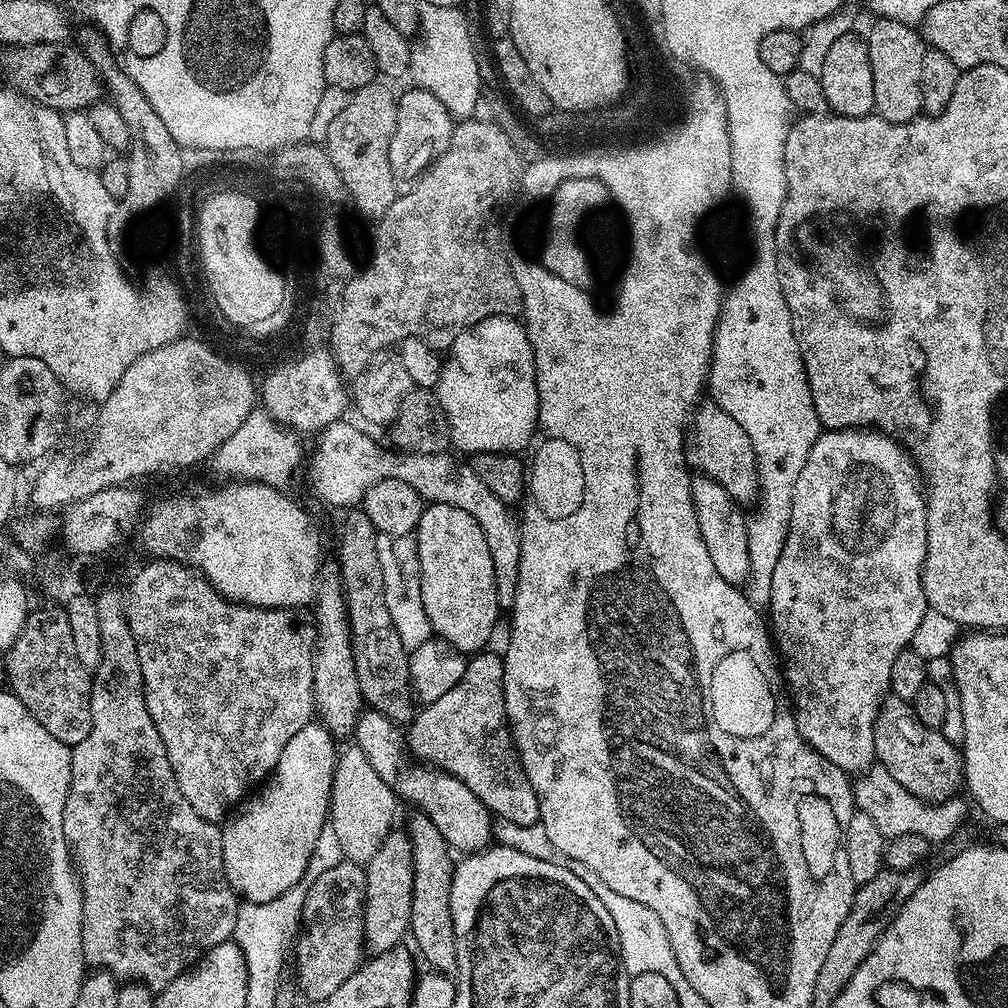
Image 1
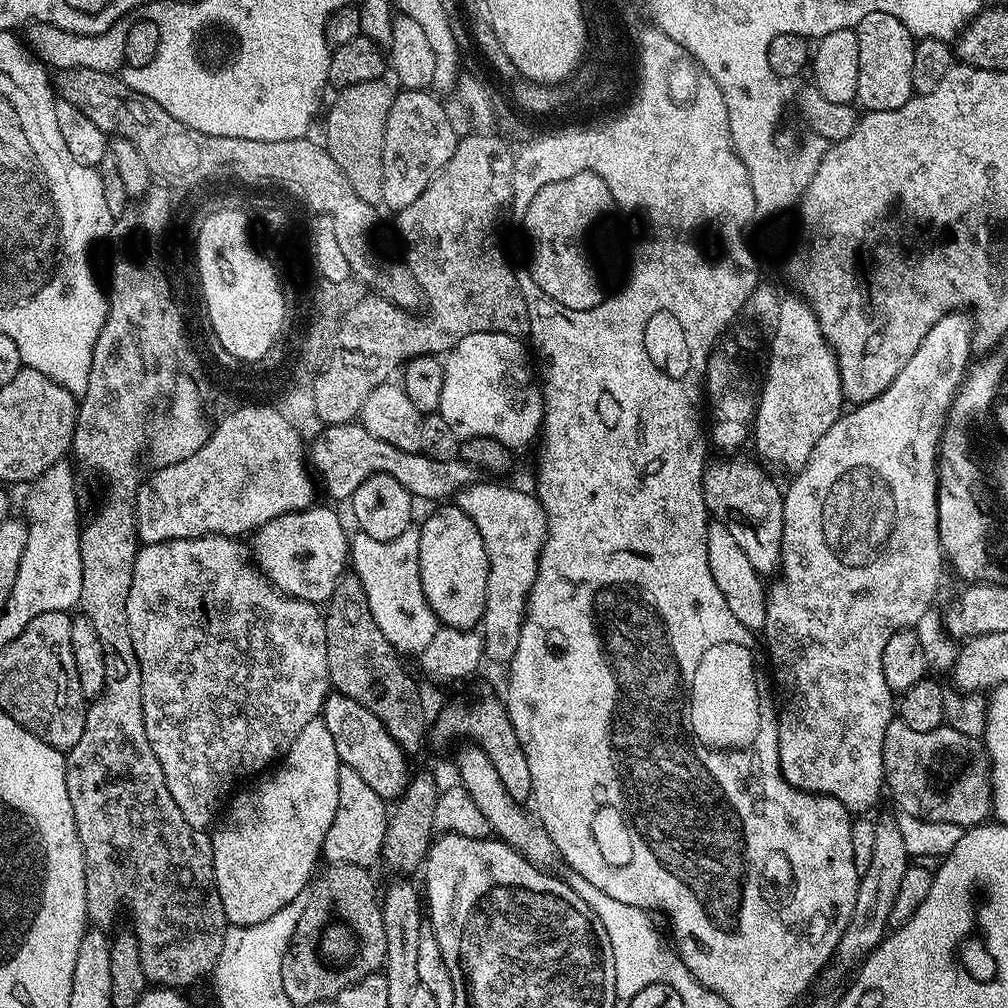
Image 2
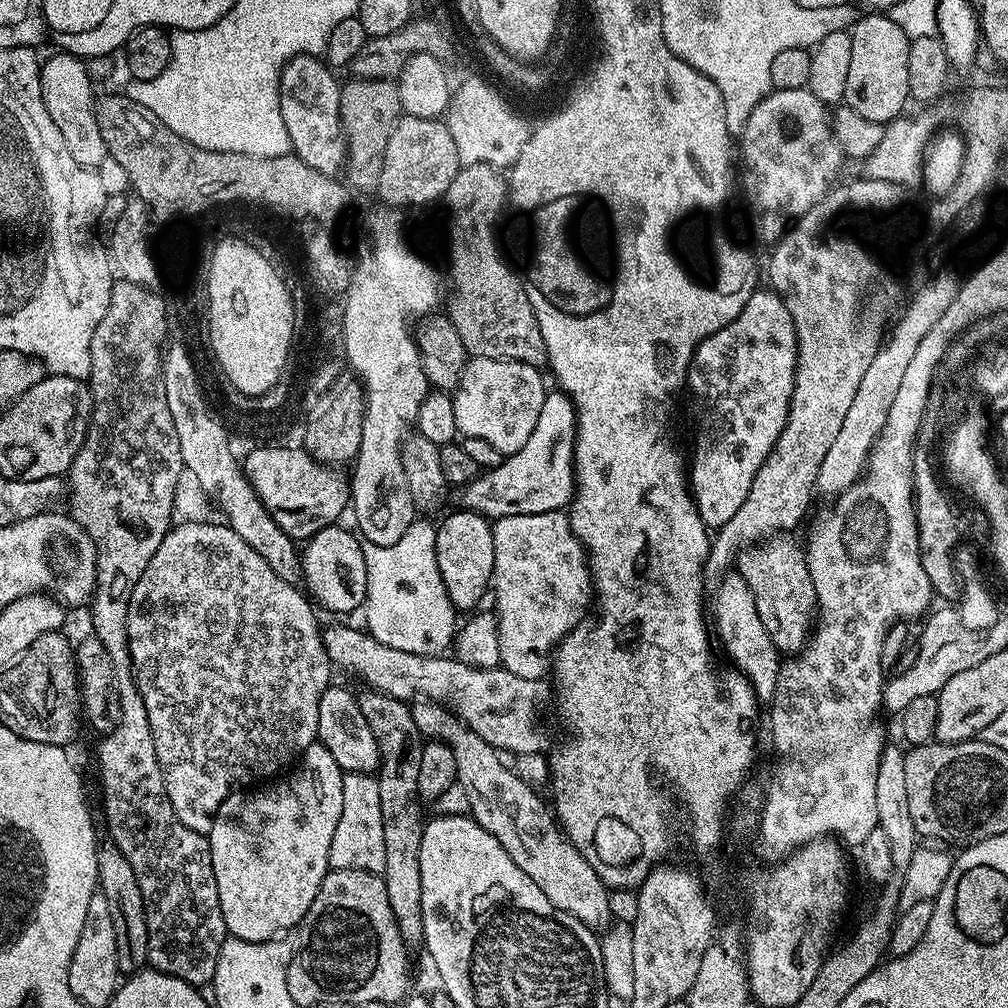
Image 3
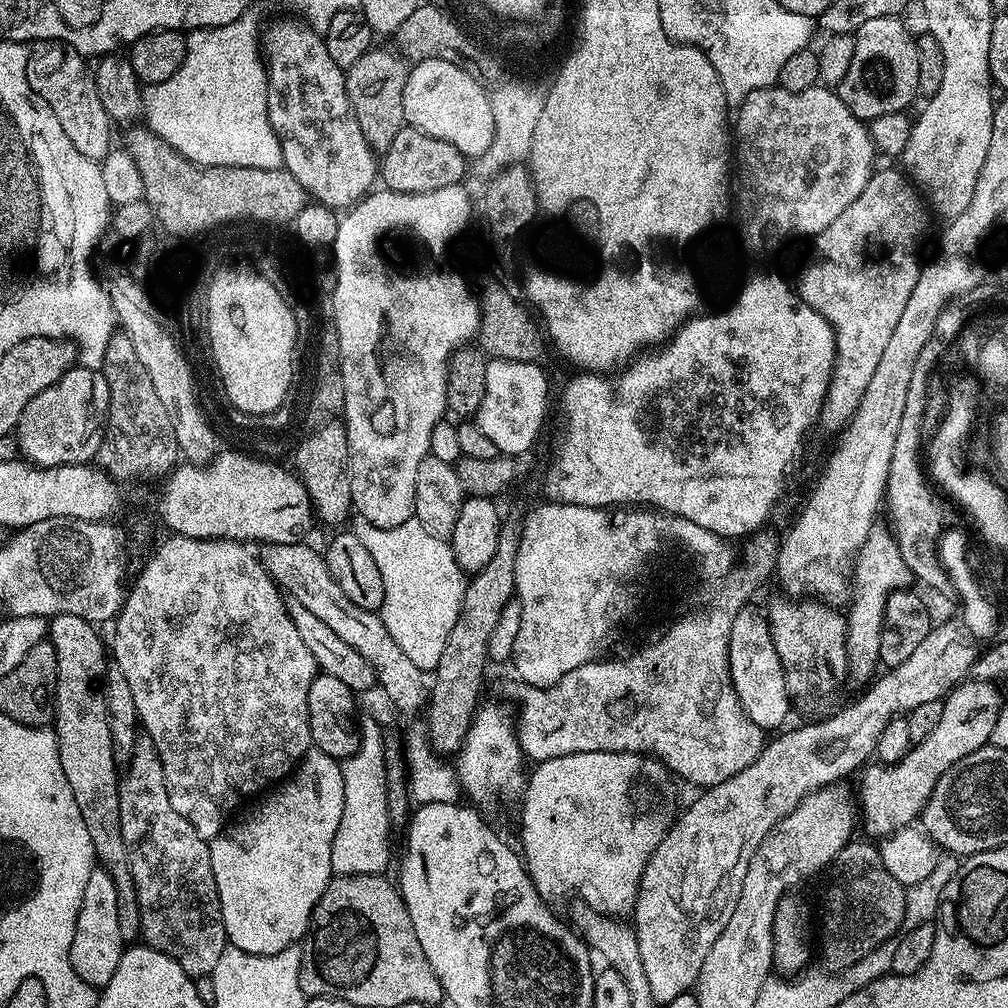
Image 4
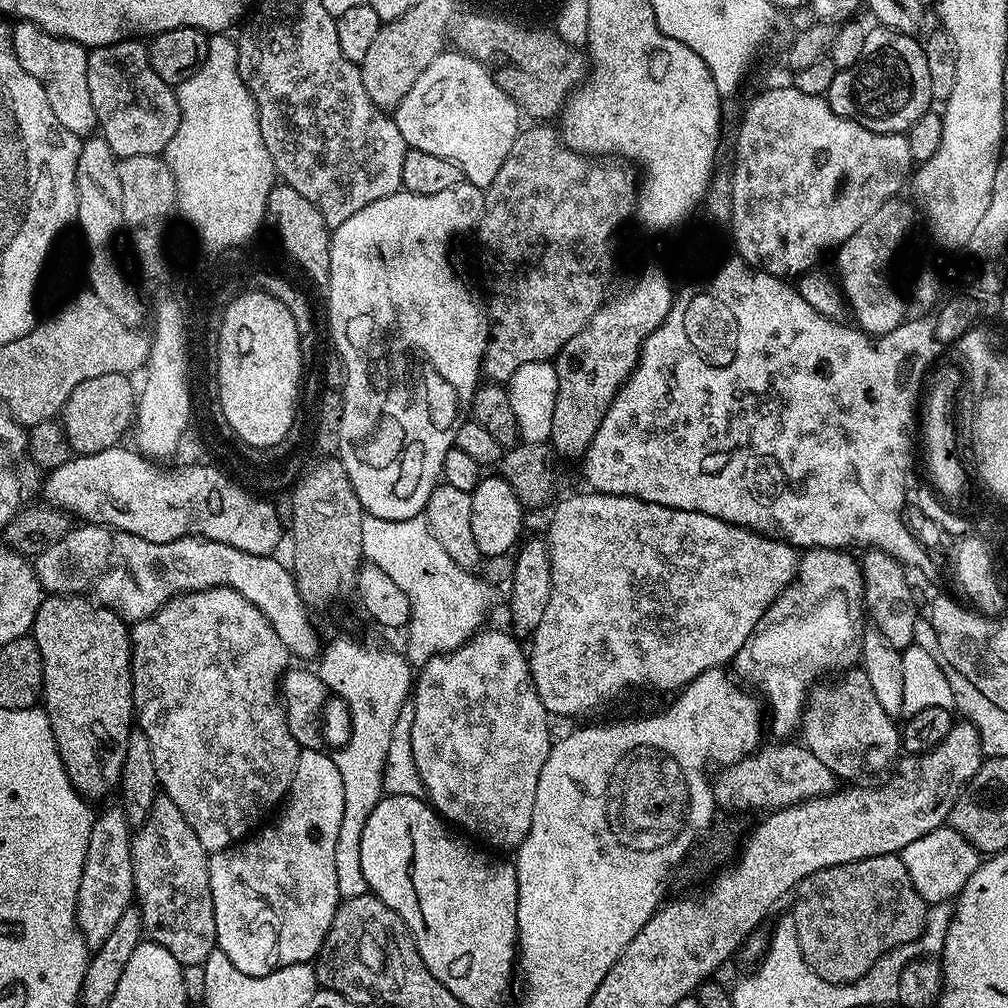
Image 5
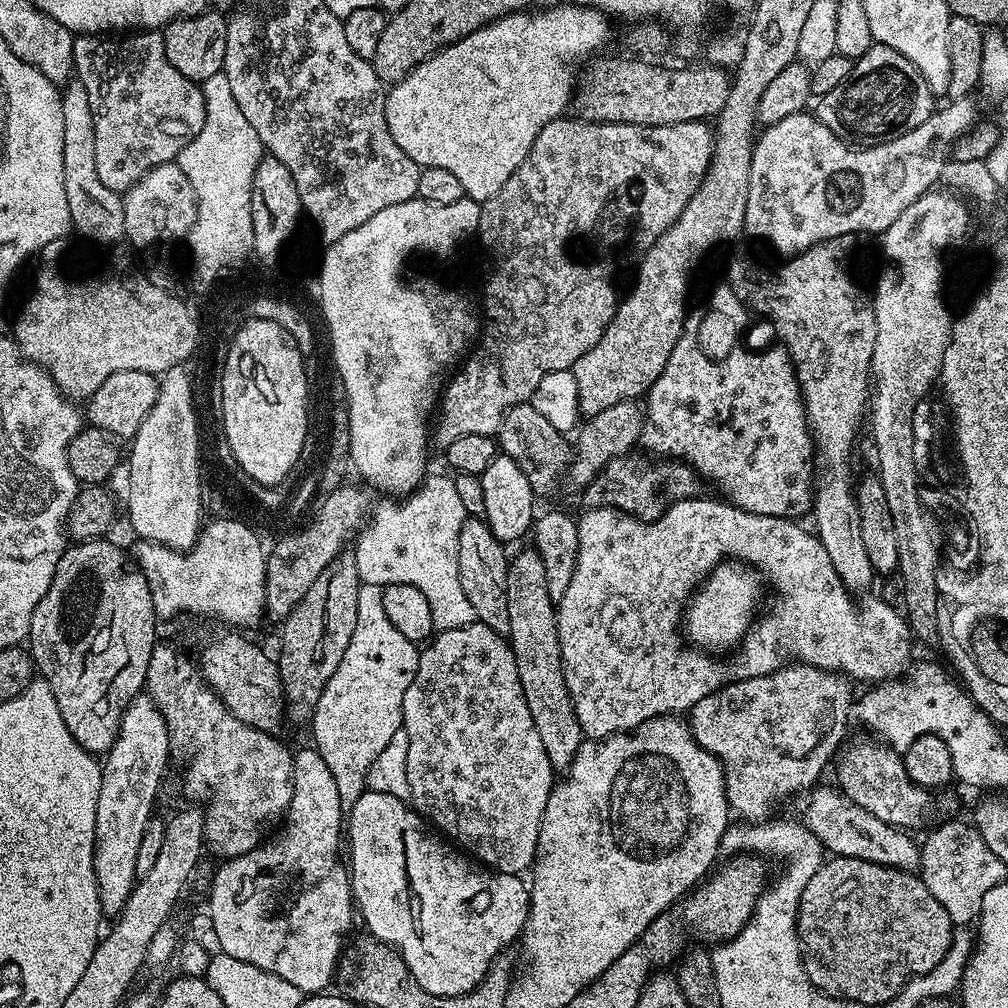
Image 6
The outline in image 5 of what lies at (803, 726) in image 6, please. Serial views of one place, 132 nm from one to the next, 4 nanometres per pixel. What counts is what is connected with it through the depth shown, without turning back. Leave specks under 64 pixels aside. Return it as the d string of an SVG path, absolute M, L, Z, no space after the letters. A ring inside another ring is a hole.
M809 548L807 549L807 551L805 551L803 553L803 555L801 555L799 557L797 566L796 566L796 578L795 580L792 581L791 584L788 585L787 588L784 589L783 592L781 592L780 597L778 599L776 599L776 601L774 601L774 603L767 608L766 611L764 611L764 613L762 614L762 618L760 619L760 621L758 622L758 626L754 626L754 630L752 631L752 633L750 634L750 638L746 638L746 642L744 643L744 645L738 650L738 654L736 655L735 661L734 661L734 667L736 667L736 672L738 675L741 676L742 679L745 680L746 683L748 684L753 684L754 687L757 688L757 690L755 689L755 691L757 693L759 693L759 695L762 697L763 700L763 696L764 695L764 700L763 703L766 705L767 708L767 704L768 703L768 708L770 711L772 711L772 732L774 735L776 735L776 738L788 738L791 736L788 736L791 734L791 732L795 733L797 731L797 729L799 729L800 726L800 717L804 715L804 706L805 703L807 701L808 698L808 693L812 691L814 685L817 683L817 681L819 681L821 679L820 676L823 674L823 672L836 672L839 673L841 670L848 670L851 669L853 667L853 665L855 665L857 663L857 661L859 661L860 658L860 642L858 637L861 635L862 632L862 627L860 628L860 614L862 615L862 597L863 597L863 574L861 572L861 561L859 559L857 559L857 557L855 556L852 557L853 553L851 551L842 549L842 548Z

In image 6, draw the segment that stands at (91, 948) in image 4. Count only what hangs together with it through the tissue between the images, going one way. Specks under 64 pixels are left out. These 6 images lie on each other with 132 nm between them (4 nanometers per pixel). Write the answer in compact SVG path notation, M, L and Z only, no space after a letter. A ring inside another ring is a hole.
M141 694L133 698L128 703L128 709L124 712L124 717L120 723L118 730L118 738L114 738L114 746L110 746L110 750L103 757L102 771L100 774L100 789L98 790L98 810L96 811L96 849L94 850L94 874L96 875L96 885L98 886L98 898L100 899L100 910L105 917L115 918L120 915L122 906L126 906L126 898L130 898L132 893L132 885L136 883L138 877L136 875L136 863L138 862L138 845L142 843L142 834L146 834L146 826L148 821L153 819L154 812L152 807L156 804L156 795L160 792L160 783L164 780L164 766L170 760L170 749L168 746L168 731L166 730L166 722L162 718L162 714L158 710L158 706L152 700L151 696Z

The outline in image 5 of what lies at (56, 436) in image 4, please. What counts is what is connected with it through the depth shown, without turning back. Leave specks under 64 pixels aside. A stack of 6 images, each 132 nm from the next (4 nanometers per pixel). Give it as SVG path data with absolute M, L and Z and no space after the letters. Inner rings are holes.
M122 372L102 374L98 378L90 378L82 382L70 394L64 403L62 413L62 427L64 437L68 440L68 447L76 454L94 454L98 450L117 447L124 435L129 435L137 415L137 389L132 389L132 384L127 375Z

